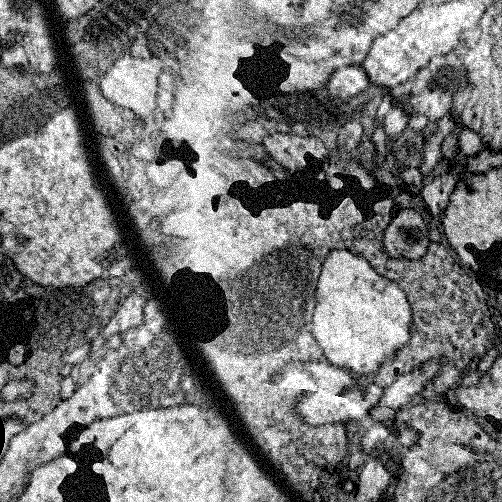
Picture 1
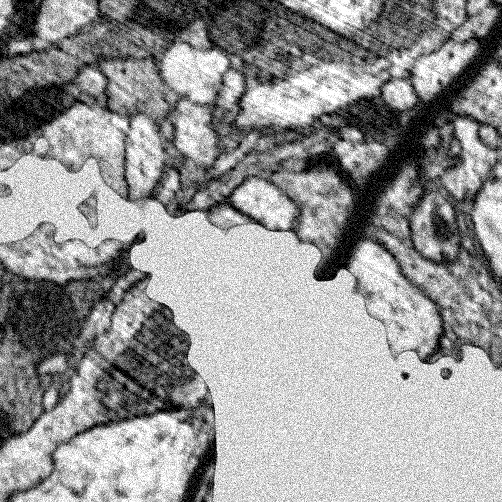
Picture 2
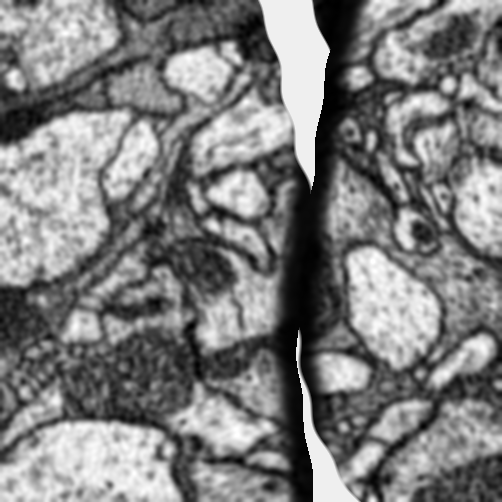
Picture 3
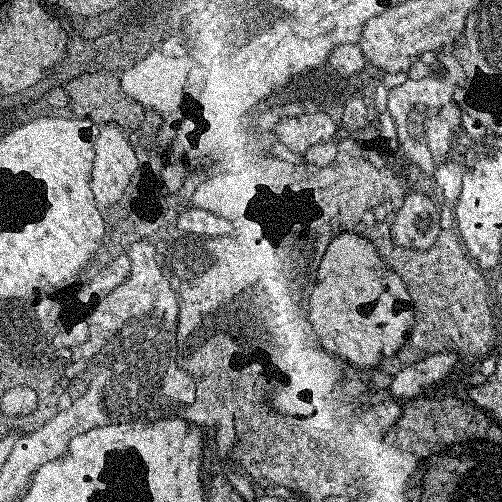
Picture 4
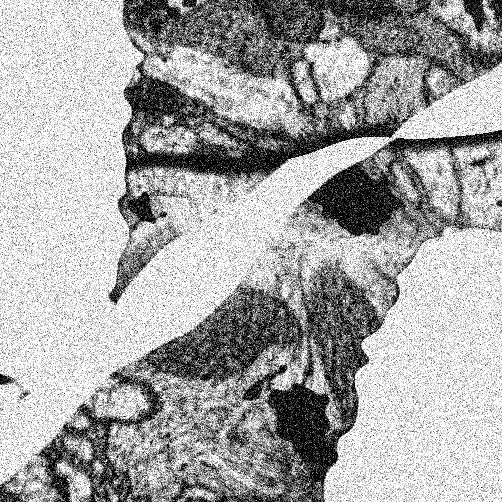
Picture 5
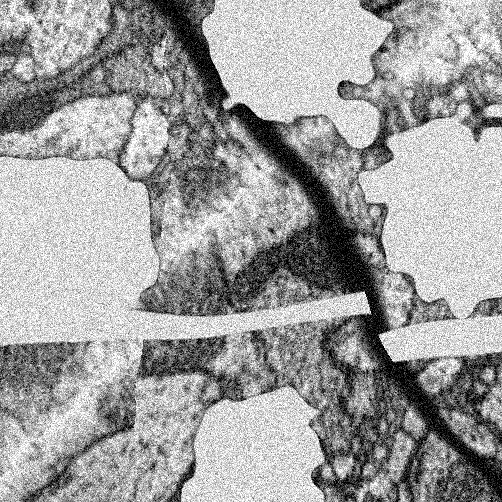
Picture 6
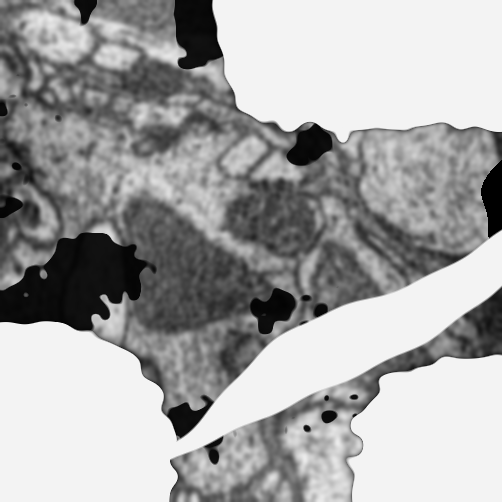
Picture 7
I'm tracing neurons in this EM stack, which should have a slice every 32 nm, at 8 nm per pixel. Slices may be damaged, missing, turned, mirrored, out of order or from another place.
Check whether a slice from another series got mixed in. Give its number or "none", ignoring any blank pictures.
none

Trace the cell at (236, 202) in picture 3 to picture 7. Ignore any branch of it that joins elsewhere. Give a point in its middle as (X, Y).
(237, 162)

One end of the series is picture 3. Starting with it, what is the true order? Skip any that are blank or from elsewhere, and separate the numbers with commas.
3, 6, 4, 1, 5, 2, 7

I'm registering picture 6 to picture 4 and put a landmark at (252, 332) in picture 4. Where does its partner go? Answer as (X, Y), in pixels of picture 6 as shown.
(316, 268)

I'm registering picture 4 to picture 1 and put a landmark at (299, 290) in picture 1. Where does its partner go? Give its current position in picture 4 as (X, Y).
(300, 273)

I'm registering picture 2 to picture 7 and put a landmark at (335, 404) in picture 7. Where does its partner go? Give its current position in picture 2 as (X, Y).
(196, 400)

